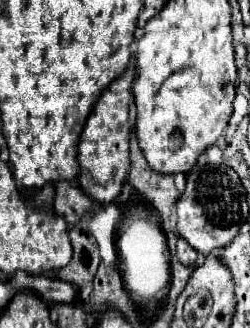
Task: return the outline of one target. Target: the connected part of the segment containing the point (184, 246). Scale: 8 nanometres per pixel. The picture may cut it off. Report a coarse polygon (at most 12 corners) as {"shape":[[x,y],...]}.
{"shape":[[178,239],[180,263],[196,265],[198,253],[184,239]]}

